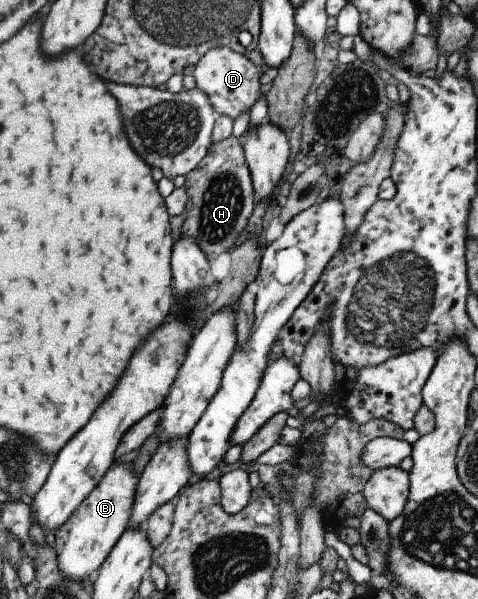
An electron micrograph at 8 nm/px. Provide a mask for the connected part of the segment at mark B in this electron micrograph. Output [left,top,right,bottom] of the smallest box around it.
[52,461,138,582]

